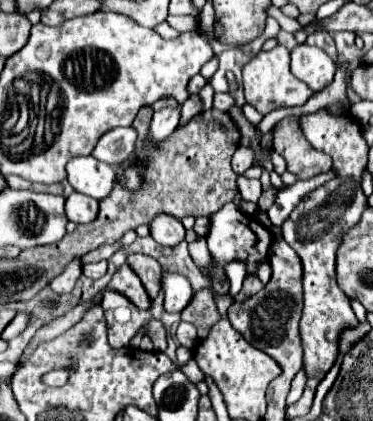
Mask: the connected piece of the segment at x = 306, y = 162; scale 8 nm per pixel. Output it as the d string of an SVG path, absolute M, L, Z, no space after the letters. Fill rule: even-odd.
M285 117L275 125L273 149L287 161L287 171L299 179L309 179L333 167L333 159L323 151L315 151L305 139L299 119Z

